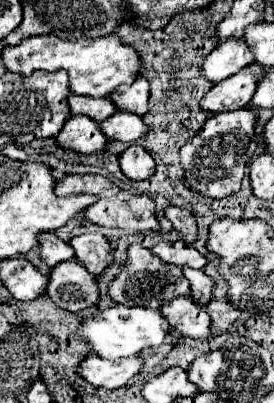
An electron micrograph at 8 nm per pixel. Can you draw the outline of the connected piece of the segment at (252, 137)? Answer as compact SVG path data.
M240 108L236 112L220 112L206 120L200 132L180 148L180 162L184 168L184 184L202 196L220 200L240 190L246 164L256 150L256 110Z

